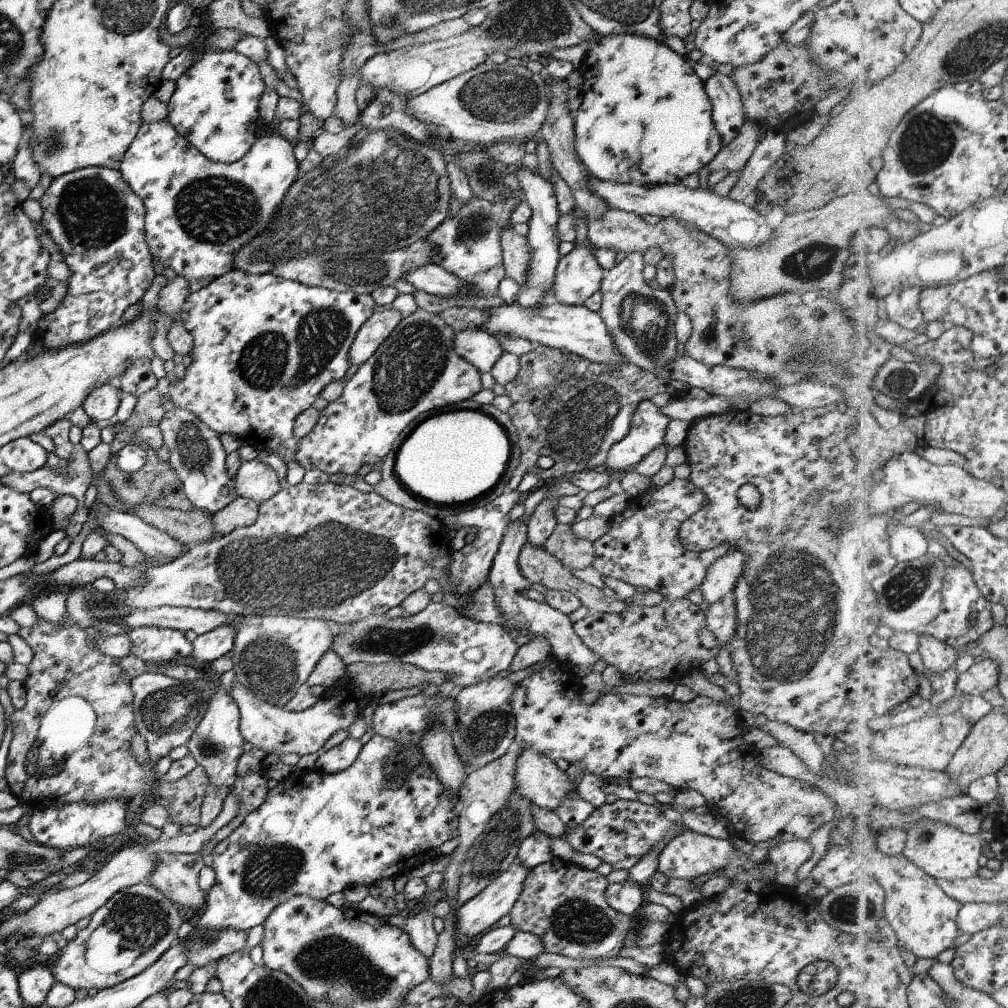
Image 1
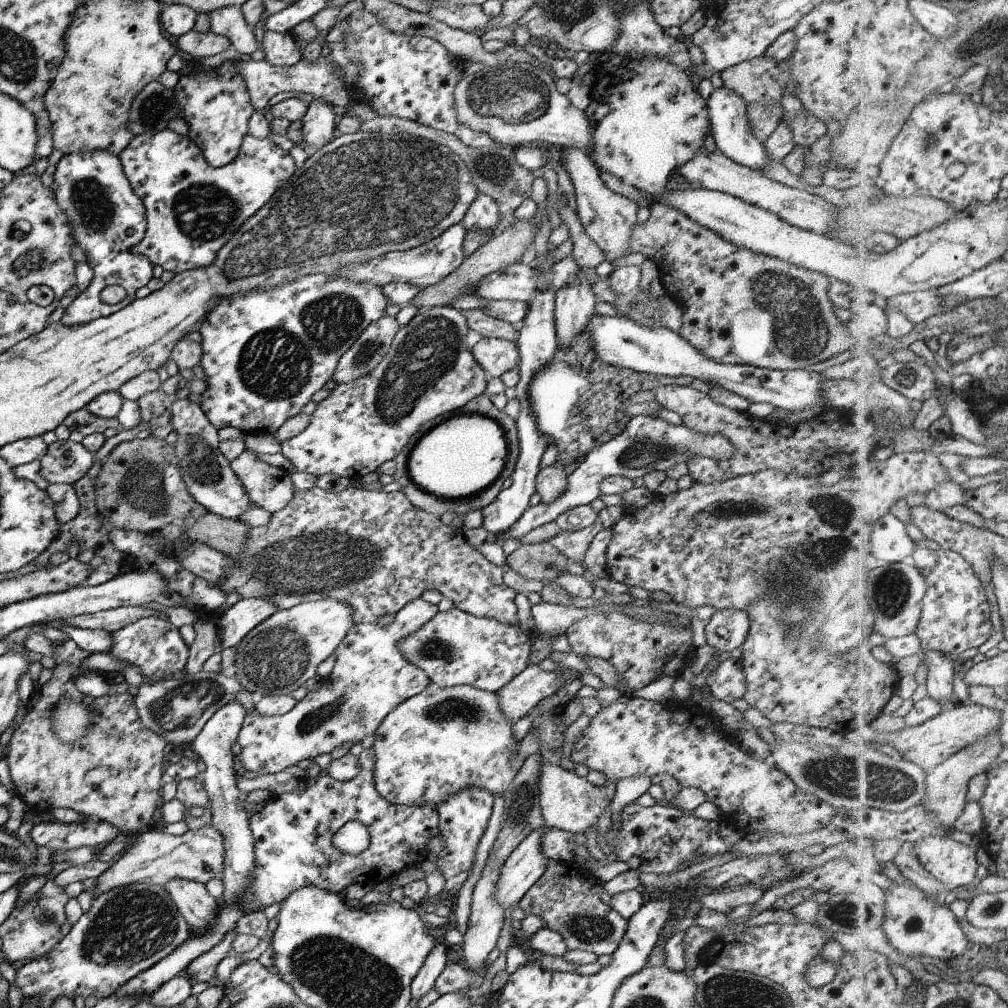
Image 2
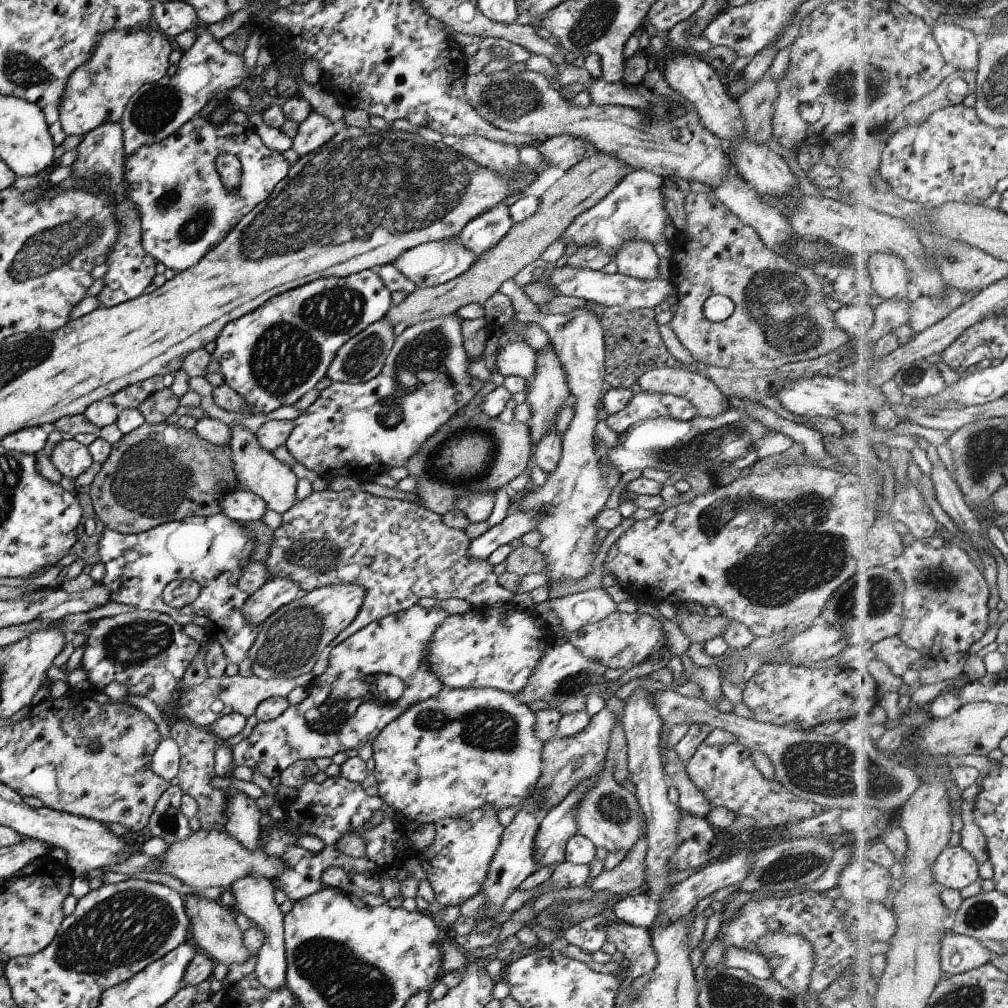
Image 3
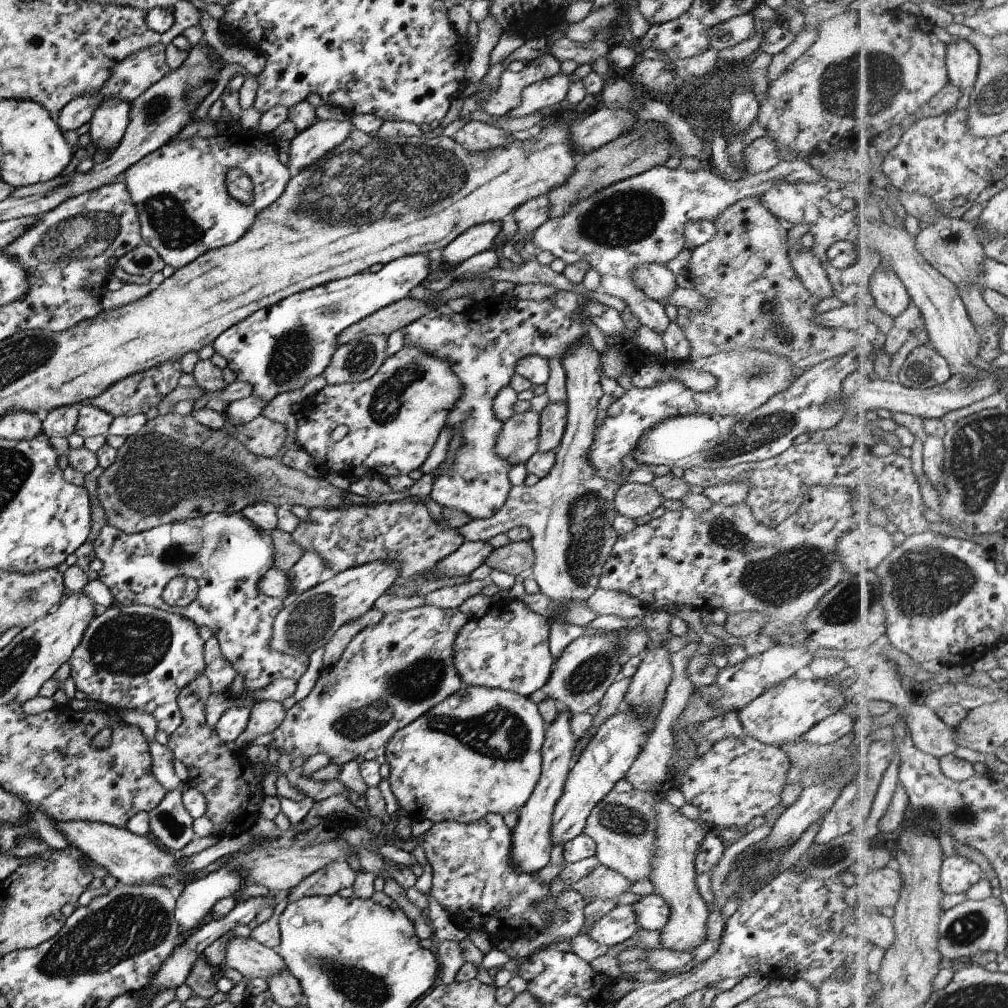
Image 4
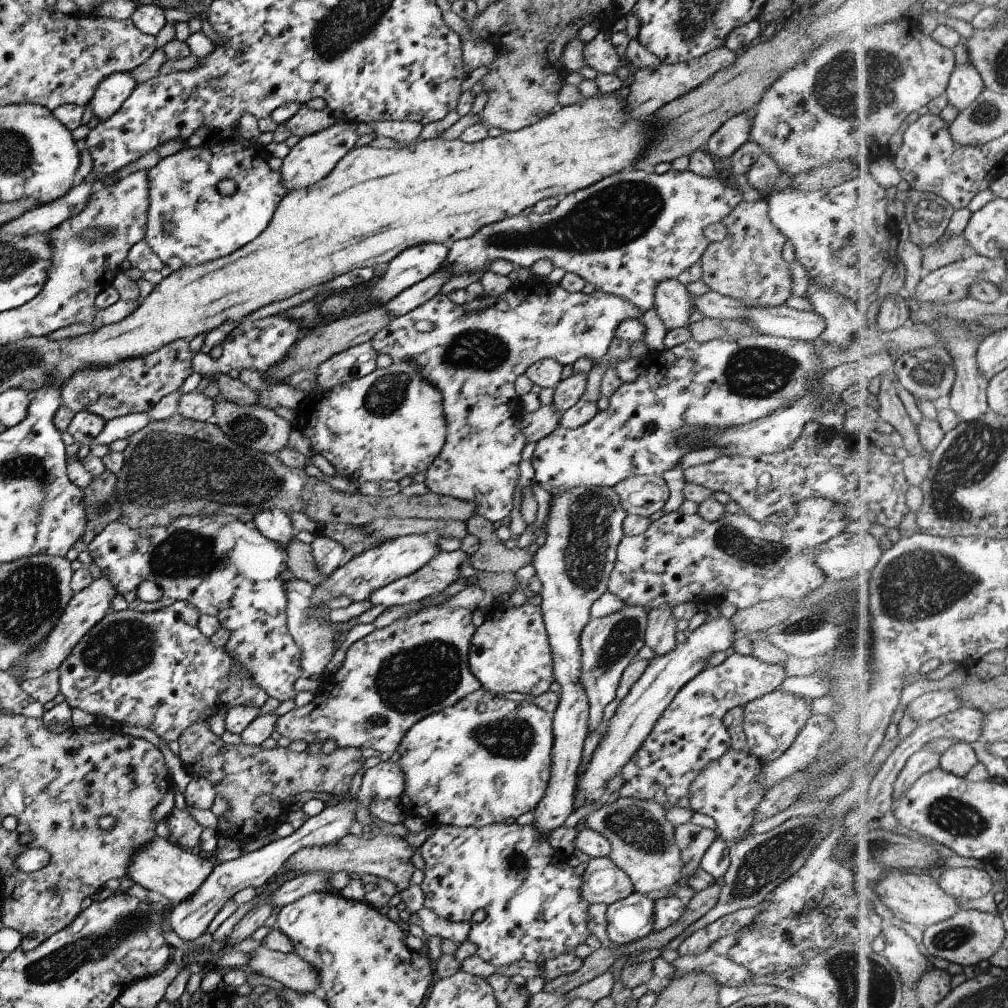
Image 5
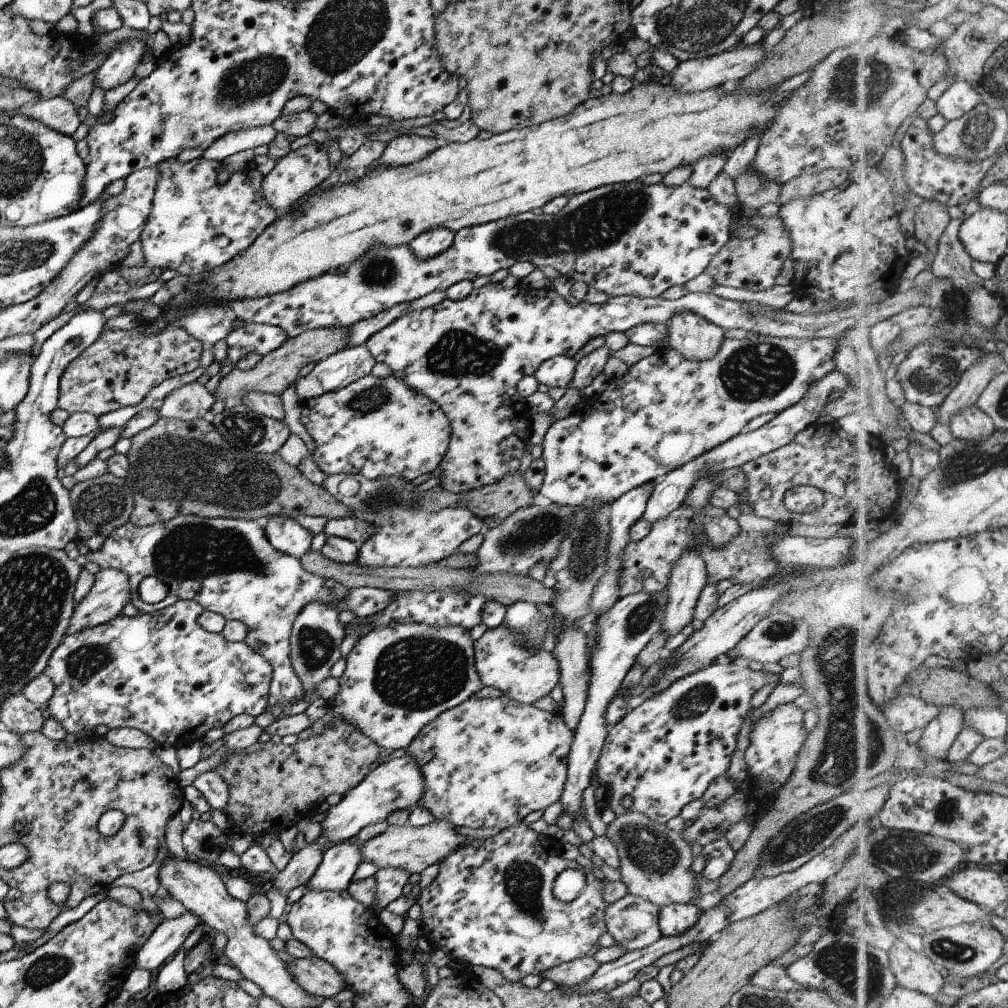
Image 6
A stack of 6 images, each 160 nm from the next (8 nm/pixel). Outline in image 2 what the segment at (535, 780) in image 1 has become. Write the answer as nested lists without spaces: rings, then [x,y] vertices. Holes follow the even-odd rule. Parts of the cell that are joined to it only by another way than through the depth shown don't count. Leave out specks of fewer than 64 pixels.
[[[546,759],[540,762],[536,785],[539,788],[537,804],[547,828],[583,834],[589,826],[596,826],[599,814],[607,806],[604,787],[593,786],[585,777],[577,777],[573,771],[563,770]]]

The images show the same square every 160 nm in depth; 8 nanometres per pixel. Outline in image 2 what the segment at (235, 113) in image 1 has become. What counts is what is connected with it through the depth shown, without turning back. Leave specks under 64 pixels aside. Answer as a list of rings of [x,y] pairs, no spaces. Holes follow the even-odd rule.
[[[225,60],[211,71],[194,71],[188,75],[180,75],[177,84],[172,88],[178,116],[187,125],[186,137],[201,151],[205,162],[215,167],[229,164],[241,146],[242,138],[248,133],[247,121],[255,112],[251,106],[243,79],[236,69],[236,60]]]

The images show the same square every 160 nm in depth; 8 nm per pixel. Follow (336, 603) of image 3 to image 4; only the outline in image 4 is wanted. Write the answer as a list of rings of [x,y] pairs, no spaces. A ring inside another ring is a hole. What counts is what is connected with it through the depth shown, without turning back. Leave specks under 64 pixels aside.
[[[373,561],[353,567],[315,586],[301,594],[291,597],[283,608],[274,616],[269,650],[297,657],[308,656],[309,652],[325,646],[331,635],[345,623],[355,620],[367,613],[390,582],[397,576],[397,561]]]

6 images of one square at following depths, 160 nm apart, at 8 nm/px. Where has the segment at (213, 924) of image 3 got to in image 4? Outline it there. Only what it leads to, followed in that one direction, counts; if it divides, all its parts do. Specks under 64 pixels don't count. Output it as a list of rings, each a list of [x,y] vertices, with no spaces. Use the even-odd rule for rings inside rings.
[[[231,937],[224,948],[222,967],[233,968],[247,982],[251,978],[269,978],[283,969],[283,959],[275,952],[249,937]]]

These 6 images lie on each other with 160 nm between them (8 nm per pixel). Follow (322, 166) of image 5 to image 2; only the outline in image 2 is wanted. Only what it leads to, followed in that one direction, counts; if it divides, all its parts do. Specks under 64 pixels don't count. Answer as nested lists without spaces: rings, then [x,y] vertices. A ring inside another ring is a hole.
[[[322,98],[315,99],[307,104],[302,122],[304,140],[301,145],[309,144],[310,150],[317,150],[327,144],[333,138],[333,129],[339,113],[333,106],[326,103]]]

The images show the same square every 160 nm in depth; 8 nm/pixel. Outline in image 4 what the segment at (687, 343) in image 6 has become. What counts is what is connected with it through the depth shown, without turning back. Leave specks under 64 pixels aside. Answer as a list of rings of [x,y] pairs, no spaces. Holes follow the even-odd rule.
[[[651,262],[635,266],[631,270],[631,278],[648,300],[654,300],[660,305],[671,292],[675,292],[675,276],[663,264]]]

